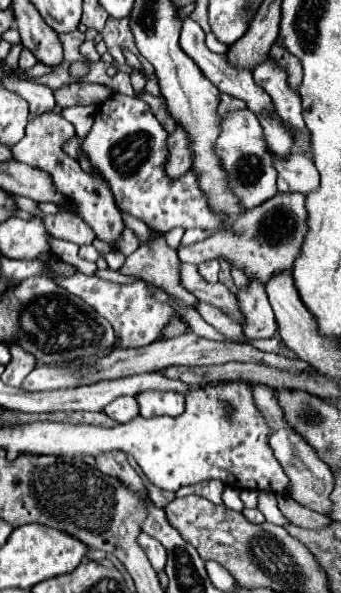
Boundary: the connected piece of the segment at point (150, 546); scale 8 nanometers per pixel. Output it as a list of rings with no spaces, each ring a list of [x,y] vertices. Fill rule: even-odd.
[[[141,533],[137,541],[139,541],[139,545],[143,547],[143,551],[145,551],[147,559],[151,561],[153,569],[155,569],[157,573],[161,573],[161,571],[165,569],[165,563],[167,563],[167,551],[163,549],[163,545],[161,545],[157,539],[149,537],[147,533]]]

